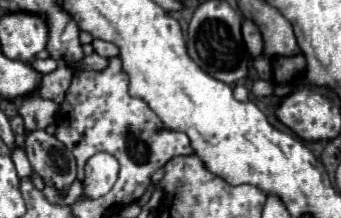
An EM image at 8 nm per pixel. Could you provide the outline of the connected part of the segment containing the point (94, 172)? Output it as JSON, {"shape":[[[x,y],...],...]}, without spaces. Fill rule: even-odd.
{"shape":[[[106,152],[94,154],[86,162],[86,178],[84,178],[84,194],[90,198],[104,196],[118,178],[118,162],[114,156]]]}

